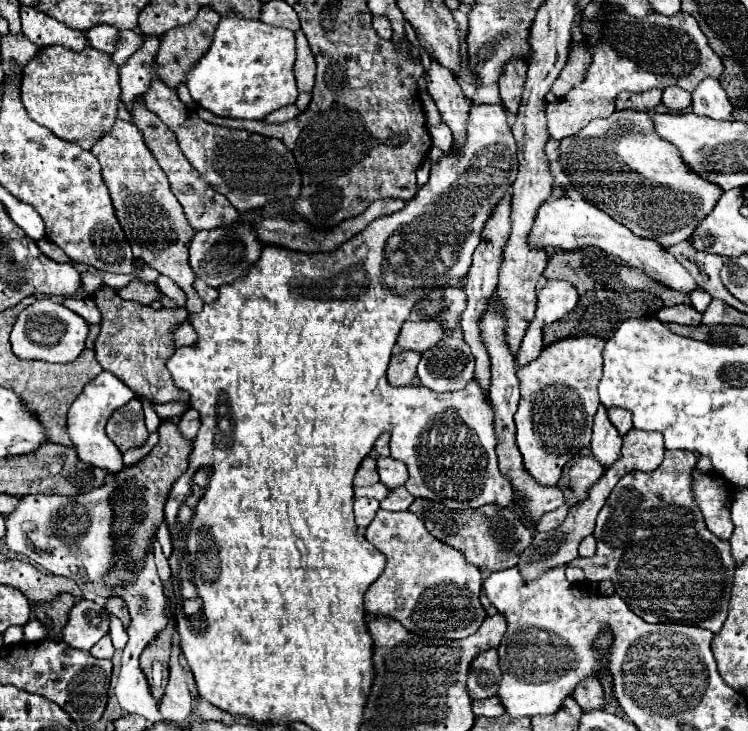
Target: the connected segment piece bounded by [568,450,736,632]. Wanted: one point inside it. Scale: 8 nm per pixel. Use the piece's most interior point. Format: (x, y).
(653, 543)

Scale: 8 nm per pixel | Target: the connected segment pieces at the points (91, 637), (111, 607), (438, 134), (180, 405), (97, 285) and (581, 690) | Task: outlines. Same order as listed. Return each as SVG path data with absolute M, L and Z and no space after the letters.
M80 600L72 612L70 620L62 630L62 640L78 650L90 650L102 636L110 630L110 616L104 614L102 606L90 600Z
M110 596L110 598L106 600L106 610L108 610L110 614L114 614L118 620L122 620L124 628L128 628L128 624L130 624L130 614L128 614L128 608L126 608L126 604L124 604L122 598Z
M436 124L436 126L430 126L430 136L432 136L432 146L440 148L442 152L448 152L448 126L446 124Z
M168 402L168 404L154 404L152 406L154 410L156 410L156 414L158 416L168 416L168 418L172 418L172 416L182 416L186 410L188 410L188 402Z
M82 272L80 278L82 278L82 288L84 288L84 292L86 292L88 296L96 294L98 290L102 290L102 288L106 286L106 284L102 282L100 274L96 274L96 272Z
M586 678L576 690L574 700L580 704L582 710L602 710L606 706L604 690L596 678Z

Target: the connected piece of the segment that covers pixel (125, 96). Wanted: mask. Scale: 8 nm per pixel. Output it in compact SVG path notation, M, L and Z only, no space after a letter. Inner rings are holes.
M146 36L146 42L144 46L132 54L128 58L128 62L118 70L120 72L120 88L122 88L122 94L120 94L120 100L126 104L126 108L130 110L134 102L138 102L138 98L142 98L152 82L152 62L154 62L154 56L158 52L158 46L160 46L160 40L154 38L154 36Z

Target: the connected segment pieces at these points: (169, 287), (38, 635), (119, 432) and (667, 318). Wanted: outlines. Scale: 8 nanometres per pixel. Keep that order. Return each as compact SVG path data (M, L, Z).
M160 276L160 278L156 280L156 284L160 286L160 292L162 292L164 296L168 296L170 300L174 300L178 306L184 306L184 304L186 304L184 292L182 292L168 276Z
M30 620L26 626L24 626L24 638L28 642L38 642L38 640L44 640L48 634L48 628L38 622L38 620Z
M136 398L118 408L106 424L106 434L120 452L144 446L148 440L148 430L144 426L142 402Z
M672 306L672 308L662 308L656 314L662 322L674 322L674 324L684 324L684 326L698 326L702 320L702 314L692 310L692 306Z

